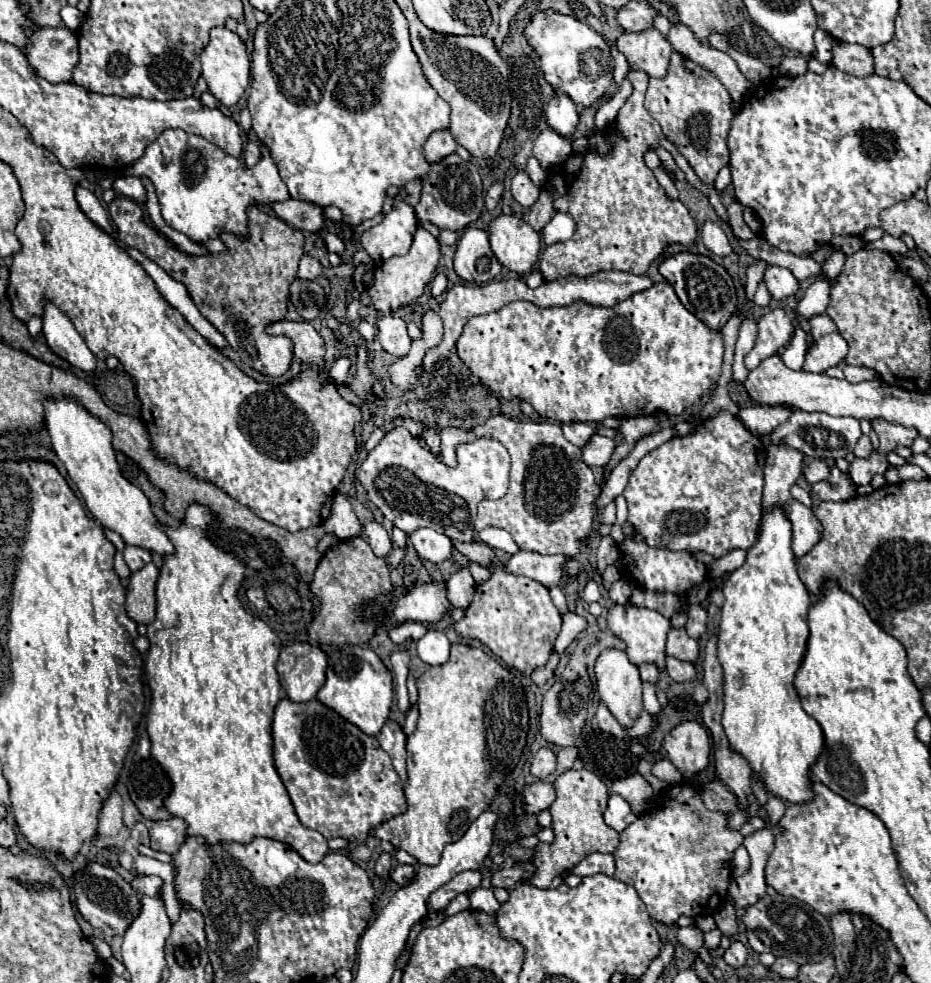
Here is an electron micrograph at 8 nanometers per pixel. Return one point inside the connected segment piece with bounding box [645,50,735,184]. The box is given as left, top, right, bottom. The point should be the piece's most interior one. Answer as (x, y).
(693, 108)

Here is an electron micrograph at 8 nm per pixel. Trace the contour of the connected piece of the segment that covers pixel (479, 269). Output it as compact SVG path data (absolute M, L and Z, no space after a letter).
M467 228L463 232L457 244L453 266L461 280L473 284L491 282L501 272L501 264L491 252L489 236L481 228Z

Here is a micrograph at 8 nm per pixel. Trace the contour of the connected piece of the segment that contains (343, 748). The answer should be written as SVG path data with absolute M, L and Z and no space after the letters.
M283 698L277 704L273 718L273 760L301 824L321 832L327 840L345 838L347 842L365 842L373 828L407 810L403 782L395 774L391 758L379 742L373 736L363 734L357 726L323 706L319 700L295 704L289 698Z

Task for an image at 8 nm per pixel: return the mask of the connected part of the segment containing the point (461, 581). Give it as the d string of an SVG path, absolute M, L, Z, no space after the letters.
M459 568L447 584L447 598L451 600L451 610L463 610L469 606L475 592L475 580L467 568Z

